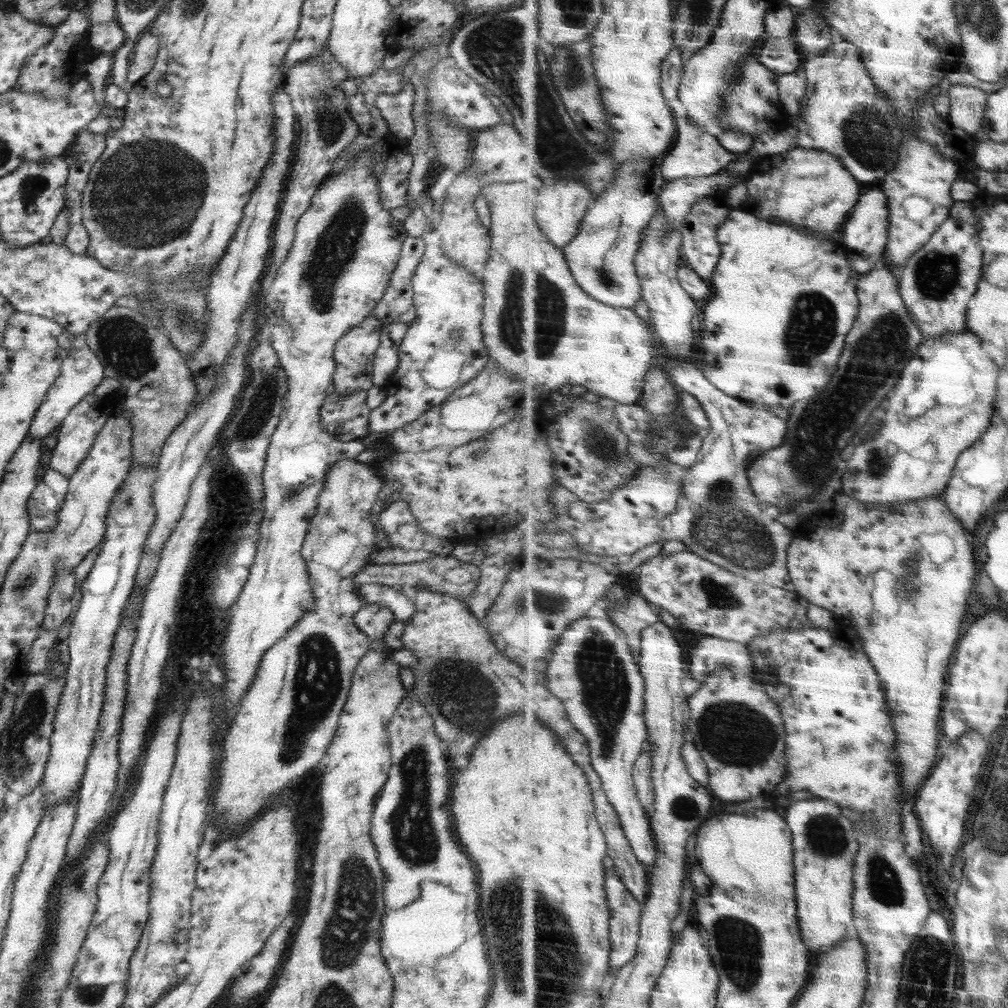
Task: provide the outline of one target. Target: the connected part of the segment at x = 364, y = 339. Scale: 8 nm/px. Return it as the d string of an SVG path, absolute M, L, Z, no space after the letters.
M369 315L358 326L352 328L338 339L333 350L336 361L336 370L333 376L334 390L341 395L350 394L352 391L367 391L373 382L370 377L373 373L373 360L378 346L382 328L381 320Z

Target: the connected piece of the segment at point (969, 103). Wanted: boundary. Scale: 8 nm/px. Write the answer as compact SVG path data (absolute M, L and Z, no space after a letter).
M952 85L947 93L953 102L950 120L958 127L976 135L985 123L990 94L967 85Z

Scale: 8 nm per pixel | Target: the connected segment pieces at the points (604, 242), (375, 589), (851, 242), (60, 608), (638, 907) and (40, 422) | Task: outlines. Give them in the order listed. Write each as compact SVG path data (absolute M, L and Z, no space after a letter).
M662 158L620 163L612 189L596 198L582 223L581 233L566 246L565 253L578 285L594 298L618 306L634 308L644 299L644 284L637 270L637 254L650 222L660 210L660 196L652 190L653 172L663 172Z
M362 584L357 592L366 604L377 604L391 610L394 619L409 622L415 613L414 603L409 595L386 584Z
M880 184L867 186L850 220L842 230L845 234L843 244L848 247L849 262L858 274L869 274L885 260L885 252L890 244L891 224L889 196L884 188Z
M56 572L55 583L48 596L43 622L44 632L56 631L76 609L72 598L76 592L74 572Z
M616 868L607 869L609 906L613 912L613 954L611 975L630 964L639 953L643 905L626 886Z
M85 334L77 335L73 340L68 356L62 361L61 373L51 384L45 399L35 412L34 420L30 424L27 436L43 438L48 436L54 429L58 429L66 415L70 412L70 409L76 406L87 394L92 393L93 389L102 382L104 377L104 366L102 366L96 354L87 345Z

